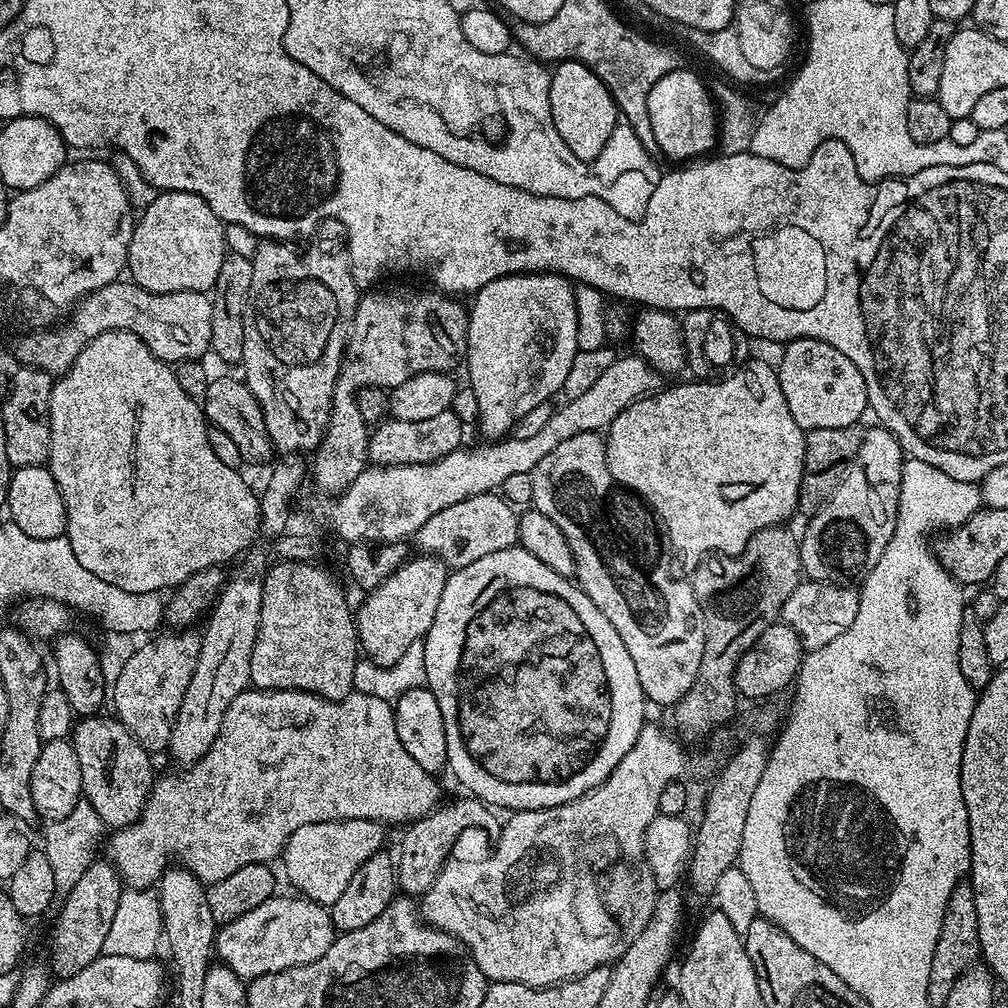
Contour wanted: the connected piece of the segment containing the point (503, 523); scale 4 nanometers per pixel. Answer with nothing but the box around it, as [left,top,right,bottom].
[414,491,518,569]

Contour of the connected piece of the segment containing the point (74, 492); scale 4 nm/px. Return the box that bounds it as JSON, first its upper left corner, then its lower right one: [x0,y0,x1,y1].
[46,332,260,596]

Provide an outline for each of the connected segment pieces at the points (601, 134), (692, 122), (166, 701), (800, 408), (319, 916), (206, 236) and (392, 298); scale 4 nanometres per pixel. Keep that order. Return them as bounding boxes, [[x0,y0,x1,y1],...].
[[550,60,618,162],[648,66,718,162],[110,630,200,754],[778,340,869,430],[214,894,338,982],[126,192,227,294],[336,288,469,394]]

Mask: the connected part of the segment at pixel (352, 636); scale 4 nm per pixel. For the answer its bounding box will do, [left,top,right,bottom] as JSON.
[250,562,358,700]

